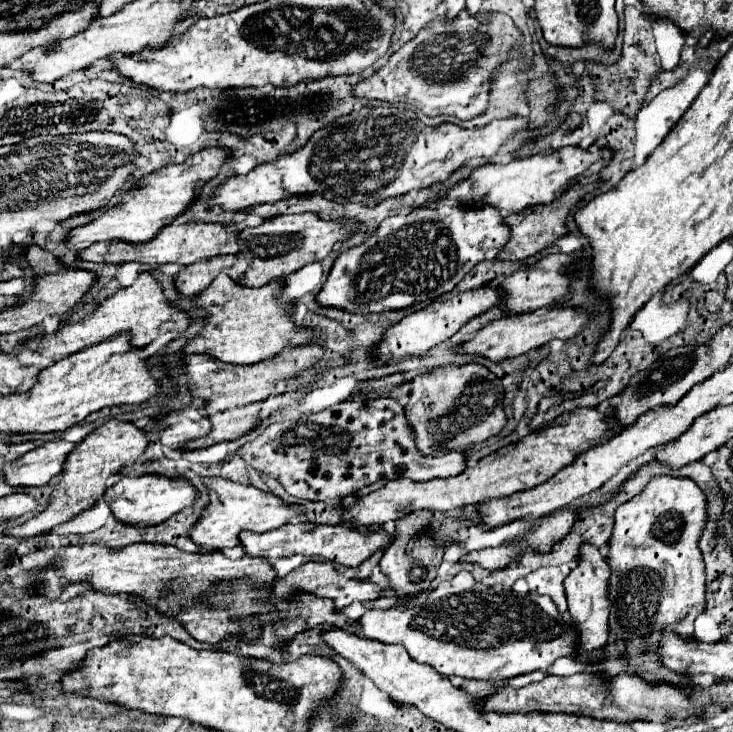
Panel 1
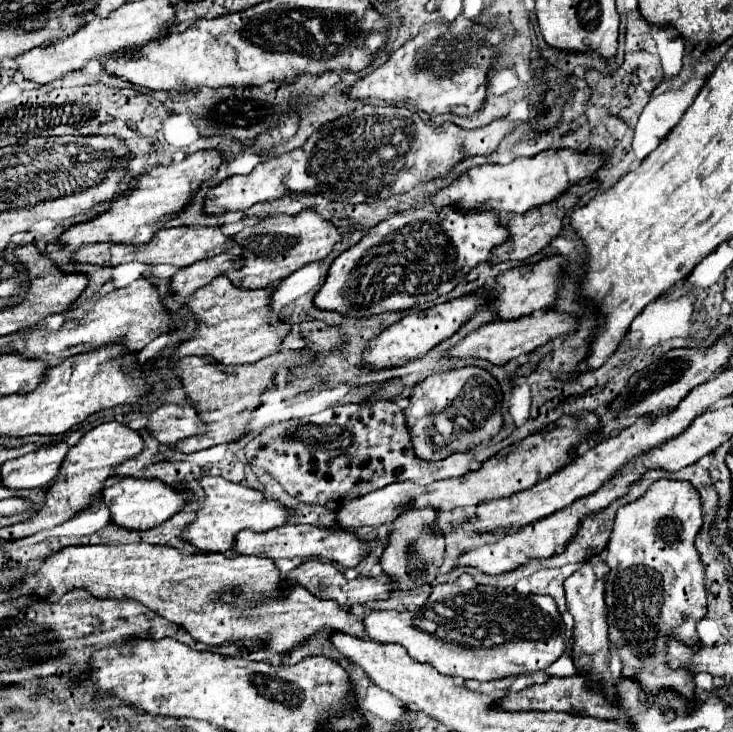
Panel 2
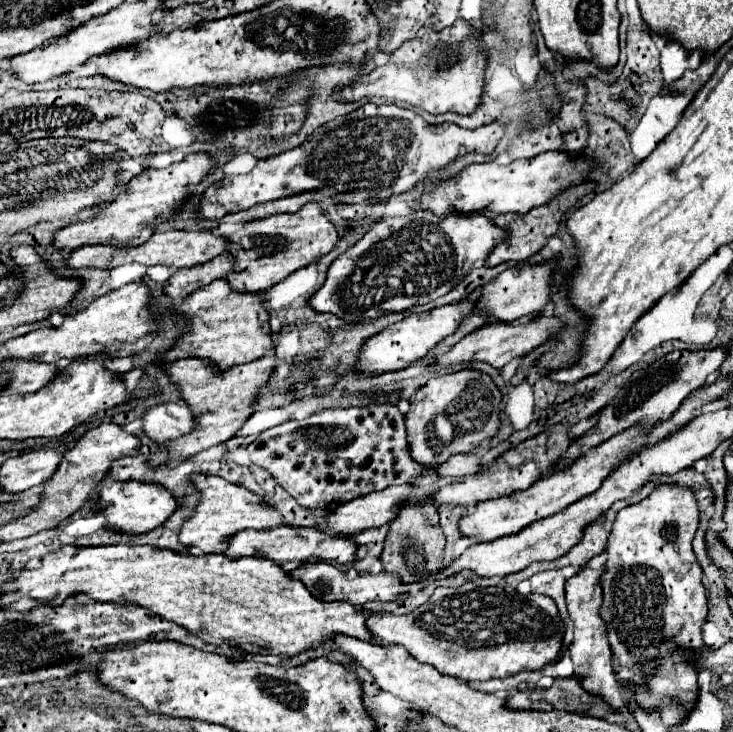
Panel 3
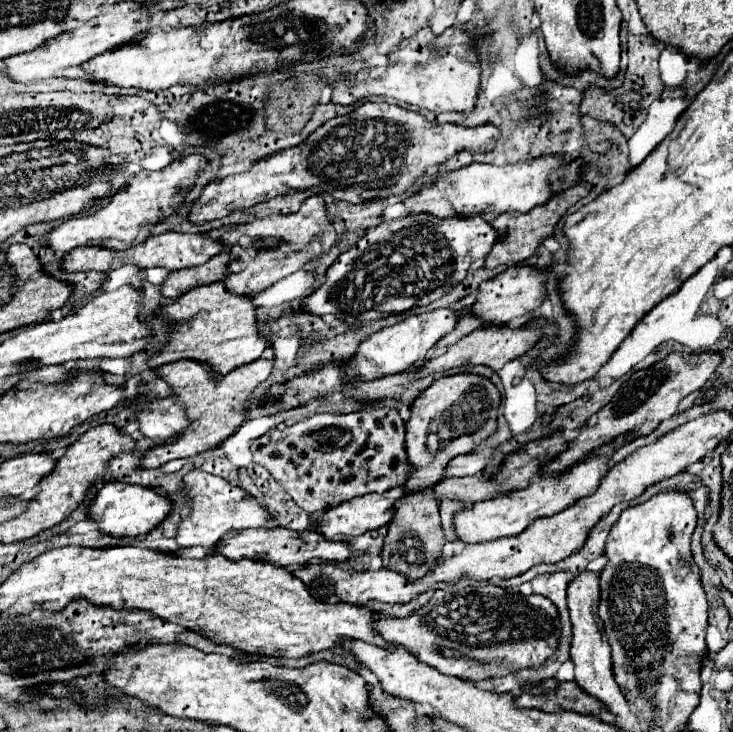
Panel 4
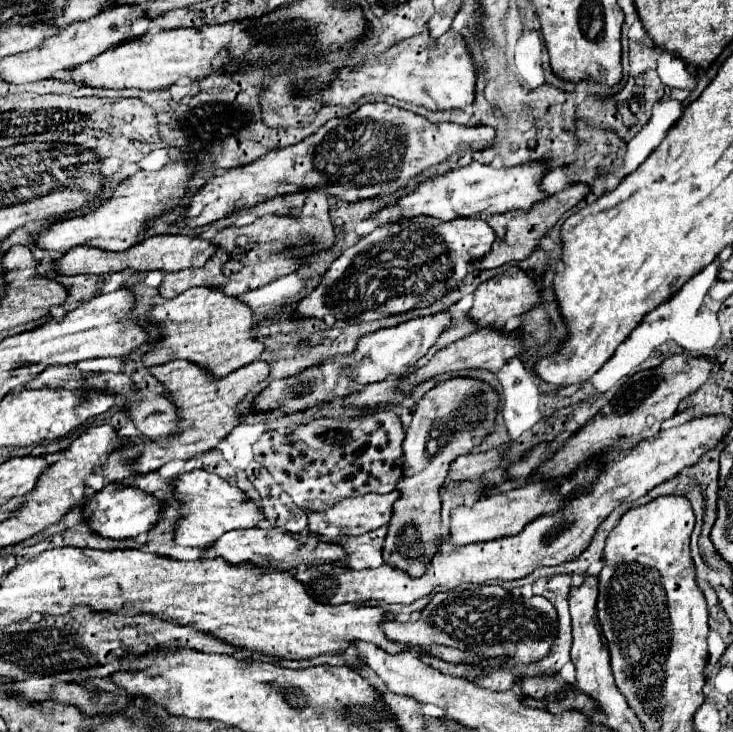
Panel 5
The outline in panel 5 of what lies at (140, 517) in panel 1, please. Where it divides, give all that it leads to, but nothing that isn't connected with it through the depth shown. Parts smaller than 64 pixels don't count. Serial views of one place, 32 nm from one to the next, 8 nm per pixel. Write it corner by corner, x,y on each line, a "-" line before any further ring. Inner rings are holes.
106,484
100,492
96,492
84,506
84,518
92,524
92,530
96,530
100,536
106,538
136,538
138,534
146,534
162,516
166,504
158,500
154,494
144,492
136,486
124,486
124,484

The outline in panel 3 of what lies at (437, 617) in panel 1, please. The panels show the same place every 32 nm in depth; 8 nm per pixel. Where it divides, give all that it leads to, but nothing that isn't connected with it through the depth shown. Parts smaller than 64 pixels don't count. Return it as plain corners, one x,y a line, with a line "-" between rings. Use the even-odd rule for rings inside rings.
464,580
458,588
438,586
426,604
414,610
414,614
370,614
368,632
382,644
402,644
412,658
434,666
440,674
462,680
492,680
506,678
518,672
542,670
552,664
564,652
564,622
550,596
528,594
522,596
516,590
504,590
496,586
474,586
472,580

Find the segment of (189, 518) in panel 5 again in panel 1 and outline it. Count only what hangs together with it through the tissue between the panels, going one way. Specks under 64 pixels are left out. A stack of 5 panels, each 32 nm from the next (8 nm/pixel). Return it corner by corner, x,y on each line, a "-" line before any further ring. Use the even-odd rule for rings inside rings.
208,478
208,480
204,480
204,484
210,492
210,502
202,510
200,520
190,530
190,538
198,546
210,546
212,550
238,546
240,532
244,532
244,530
268,532
268,530
280,528
288,522
298,522
304,518
306,508
302,504
284,504
282,498
272,496
270,492
262,492
254,486
236,484
236,482
224,480
224,478

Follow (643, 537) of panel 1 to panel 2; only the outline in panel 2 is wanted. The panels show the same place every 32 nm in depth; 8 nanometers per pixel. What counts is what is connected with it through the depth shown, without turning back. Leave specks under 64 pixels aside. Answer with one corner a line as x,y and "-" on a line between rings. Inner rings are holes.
660,478
650,484
644,496
624,504
616,512
614,530
608,540
608,558
610,574
606,580
606,604
608,604
608,626
610,642
618,648
622,658
622,676
640,680
648,692
658,692
660,688
672,688
678,694
684,694
686,700
694,696
692,674
684,670
672,670
664,660
664,636
674,636
684,644
698,644
696,622
706,614
706,588
704,588
704,564
694,546
694,540
702,528
704,510
698,490
690,482
678,482
-
650,568
650,570
644,570
-
684,624
684,630
674,630

